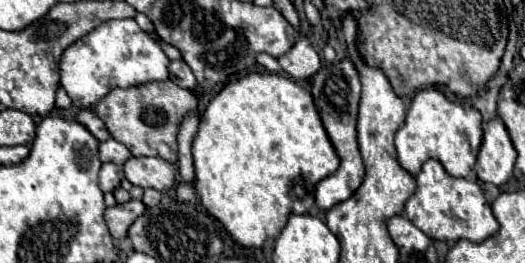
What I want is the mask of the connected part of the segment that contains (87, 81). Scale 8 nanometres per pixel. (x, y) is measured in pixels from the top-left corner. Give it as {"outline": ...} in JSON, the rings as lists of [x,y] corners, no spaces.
{"outline":[[[134,18],[108,20],[64,50],[60,84],[72,98],[74,106],[90,108],[112,88],[132,88],[154,80],[166,80],[168,64],[170,60],[162,52],[156,34],[142,32]]]}

